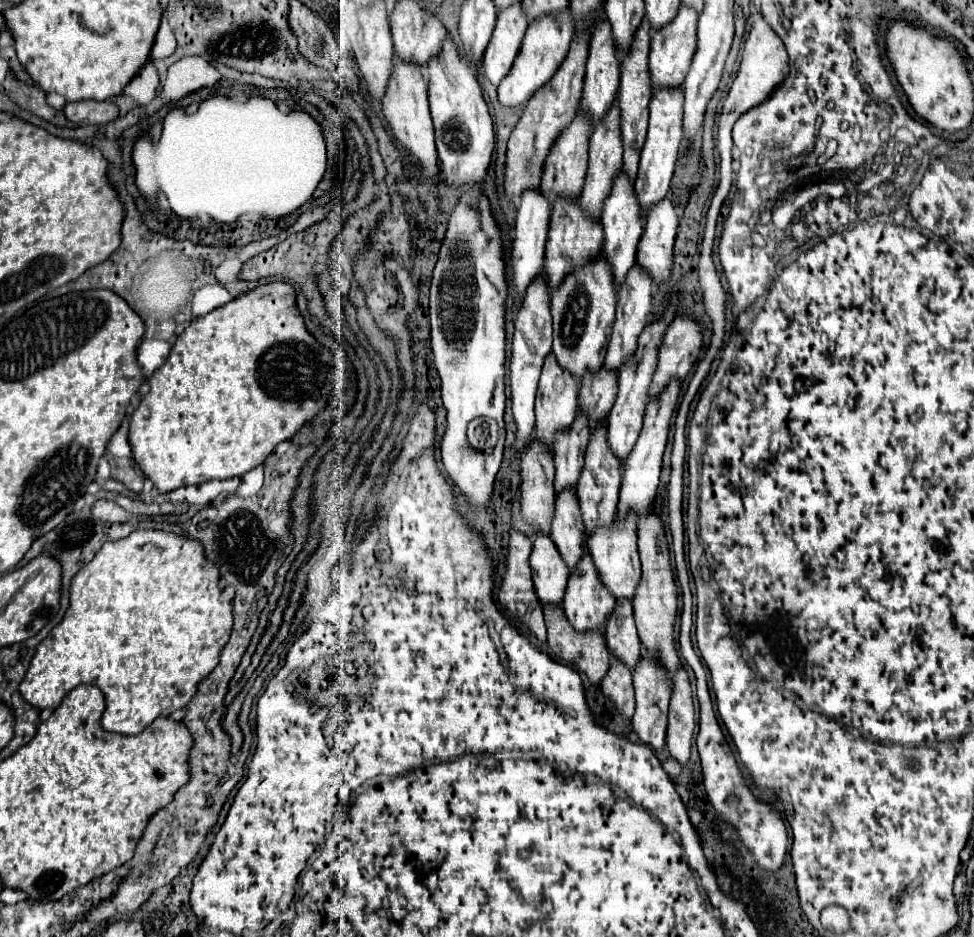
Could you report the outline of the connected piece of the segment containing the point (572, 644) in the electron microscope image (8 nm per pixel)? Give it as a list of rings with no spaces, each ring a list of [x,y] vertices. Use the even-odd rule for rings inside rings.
[[[562,606],[544,608],[544,618],[546,618],[546,626],[548,626],[550,652],[558,660],[572,664],[574,668],[580,668],[592,684],[600,684],[600,680],[606,676],[606,672],[610,668],[610,650],[606,648],[604,632],[574,632],[574,628],[570,628],[570,622],[566,620],[566,614],[562,612]]]

